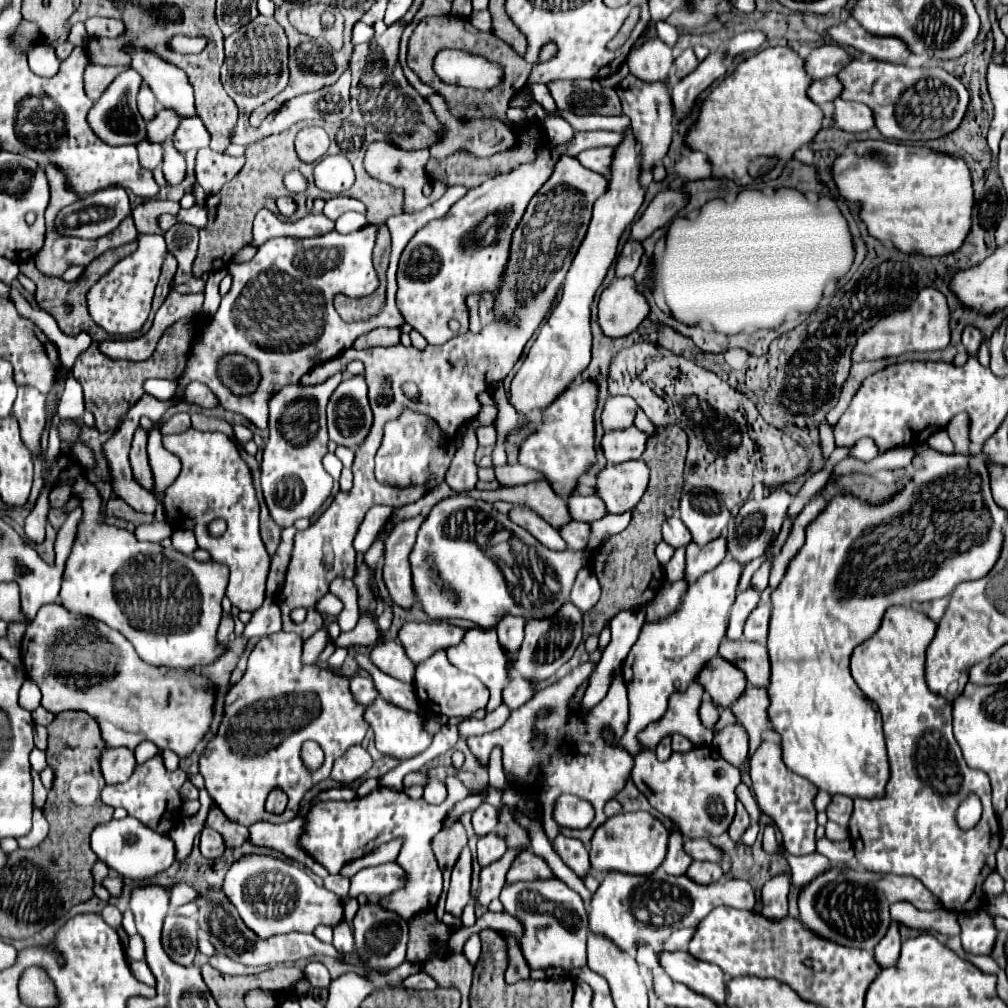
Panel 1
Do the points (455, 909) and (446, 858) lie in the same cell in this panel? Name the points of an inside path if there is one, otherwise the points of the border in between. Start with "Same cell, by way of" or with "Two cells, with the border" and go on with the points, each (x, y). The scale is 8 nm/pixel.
Two cells, with the border (446, 913), (446, 897), (448, 897), (448, 889), (450, 889), (452, 869), (460, 858), (461, 852), (467, 846)

